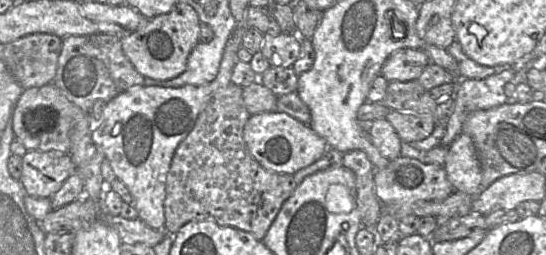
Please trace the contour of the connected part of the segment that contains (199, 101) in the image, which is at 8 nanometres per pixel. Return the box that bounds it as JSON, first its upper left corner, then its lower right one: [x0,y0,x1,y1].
[92,25,246,229]

